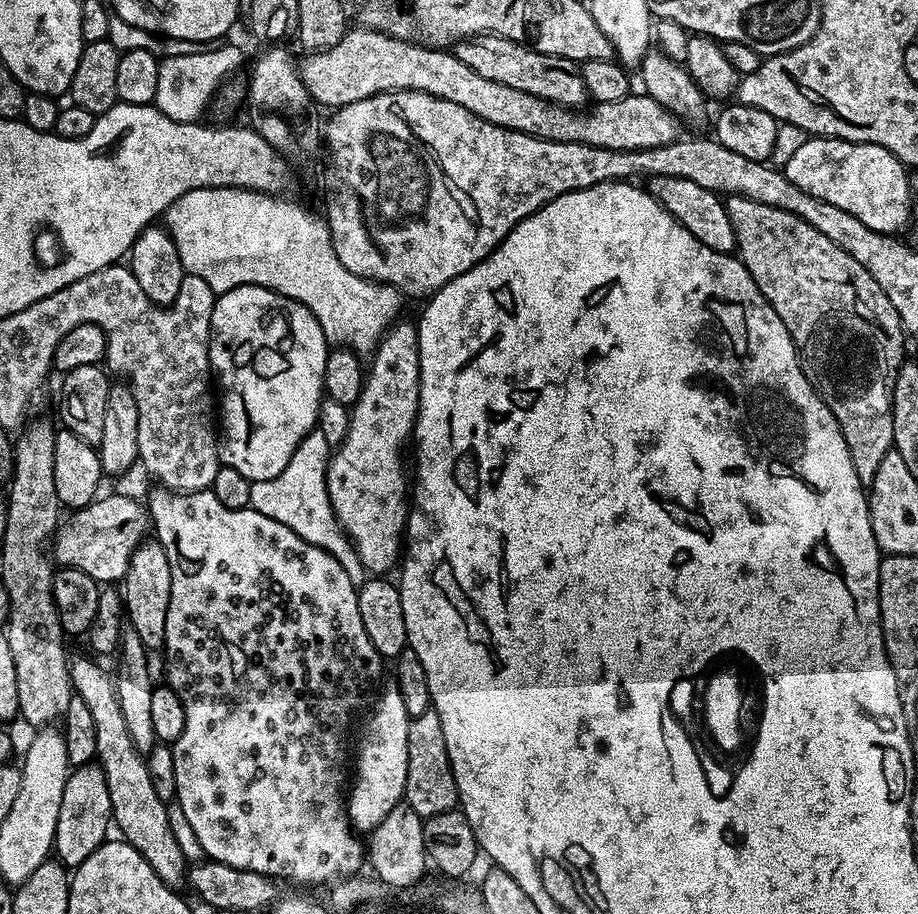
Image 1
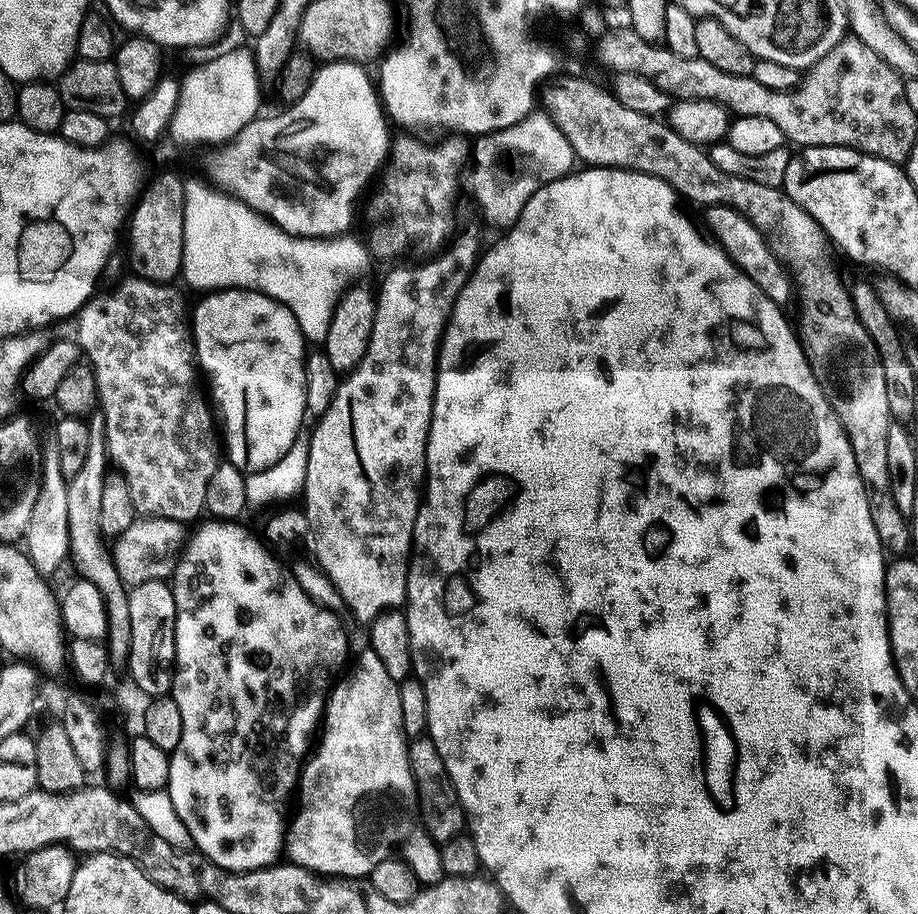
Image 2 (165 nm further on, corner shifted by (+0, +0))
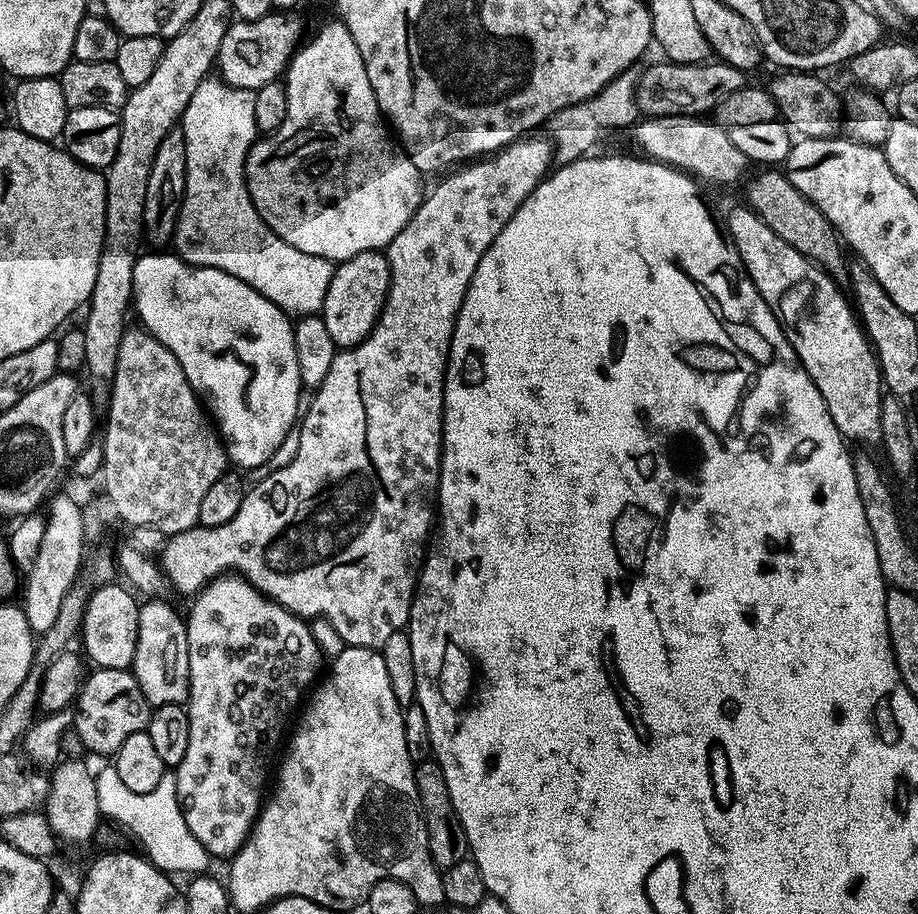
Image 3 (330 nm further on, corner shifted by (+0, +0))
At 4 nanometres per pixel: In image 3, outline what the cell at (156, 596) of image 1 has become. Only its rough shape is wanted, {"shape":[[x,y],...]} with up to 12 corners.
{"shape":[[140,604],[130,669],[148,703],[188,699],[186,620]]}

